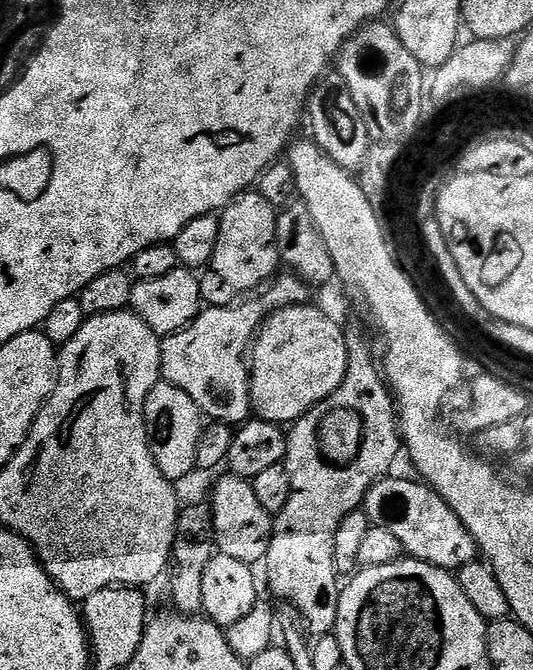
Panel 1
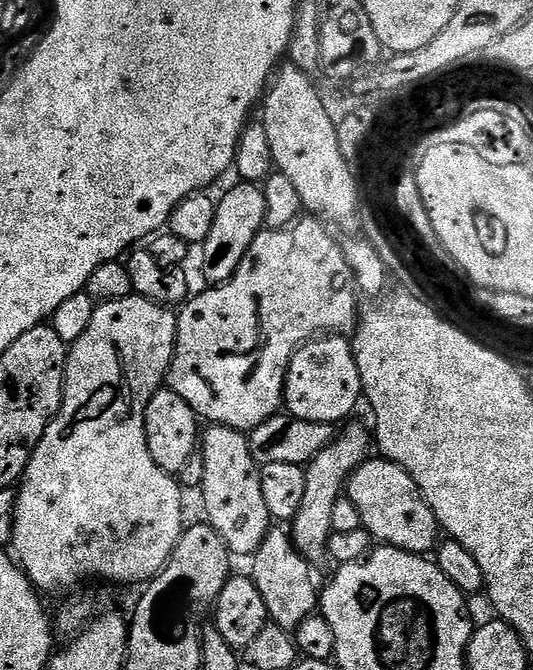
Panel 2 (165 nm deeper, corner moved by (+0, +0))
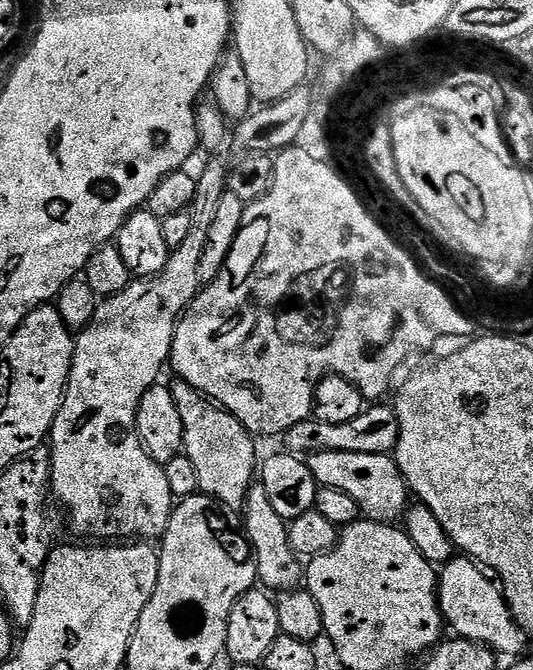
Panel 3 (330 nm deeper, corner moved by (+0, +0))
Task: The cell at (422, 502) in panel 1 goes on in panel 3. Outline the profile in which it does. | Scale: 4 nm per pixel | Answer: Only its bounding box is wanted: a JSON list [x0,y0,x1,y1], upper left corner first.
[307,450,410,524]

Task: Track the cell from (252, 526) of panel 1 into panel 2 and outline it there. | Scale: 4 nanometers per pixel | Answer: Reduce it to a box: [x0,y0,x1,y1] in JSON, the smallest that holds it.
[198,424,274,557]

